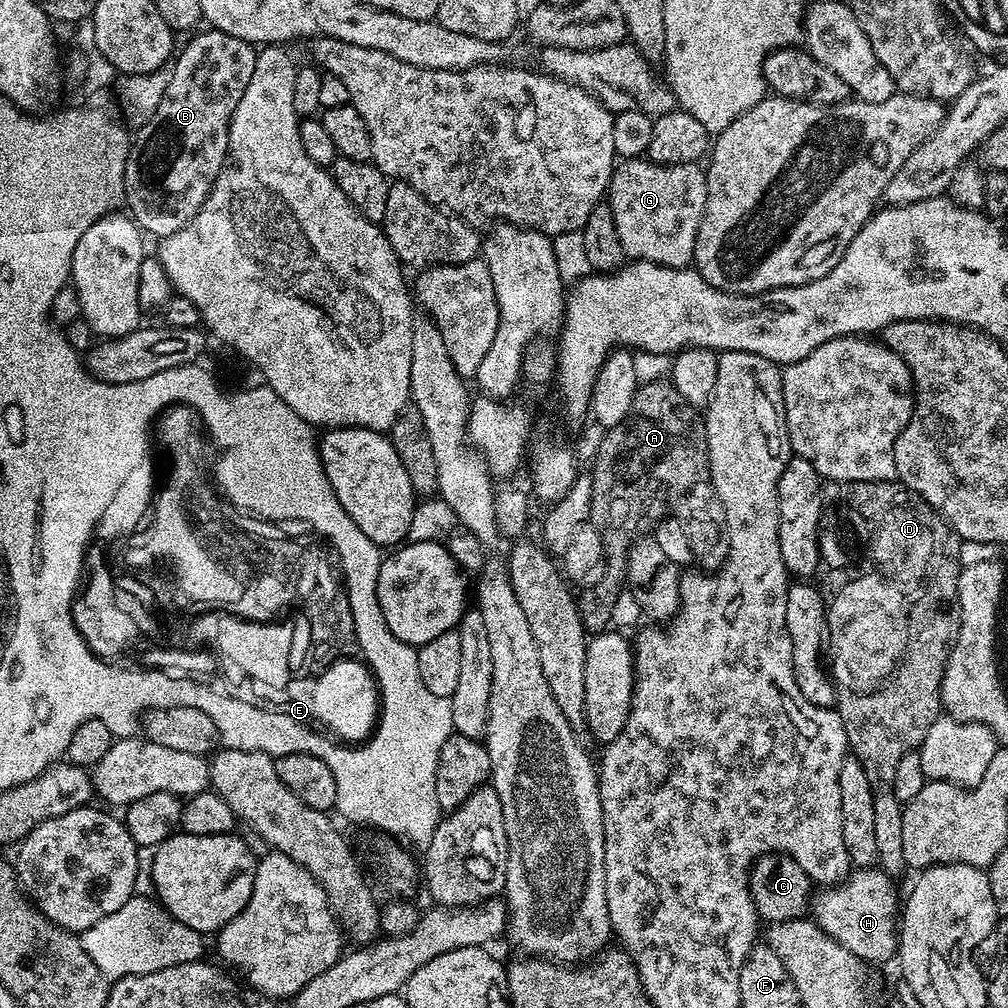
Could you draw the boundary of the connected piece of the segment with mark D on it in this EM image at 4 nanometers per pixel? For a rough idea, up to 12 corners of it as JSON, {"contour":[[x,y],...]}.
{"contour":[[899,482],[821,487],[835,709],[877,785],[942,715],[962,567]]}

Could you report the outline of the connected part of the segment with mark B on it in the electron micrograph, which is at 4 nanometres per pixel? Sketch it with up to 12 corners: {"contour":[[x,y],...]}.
{"contour":[[197,31],[125,169],[141,233],[185,228],[228,160],[257,49]]}

